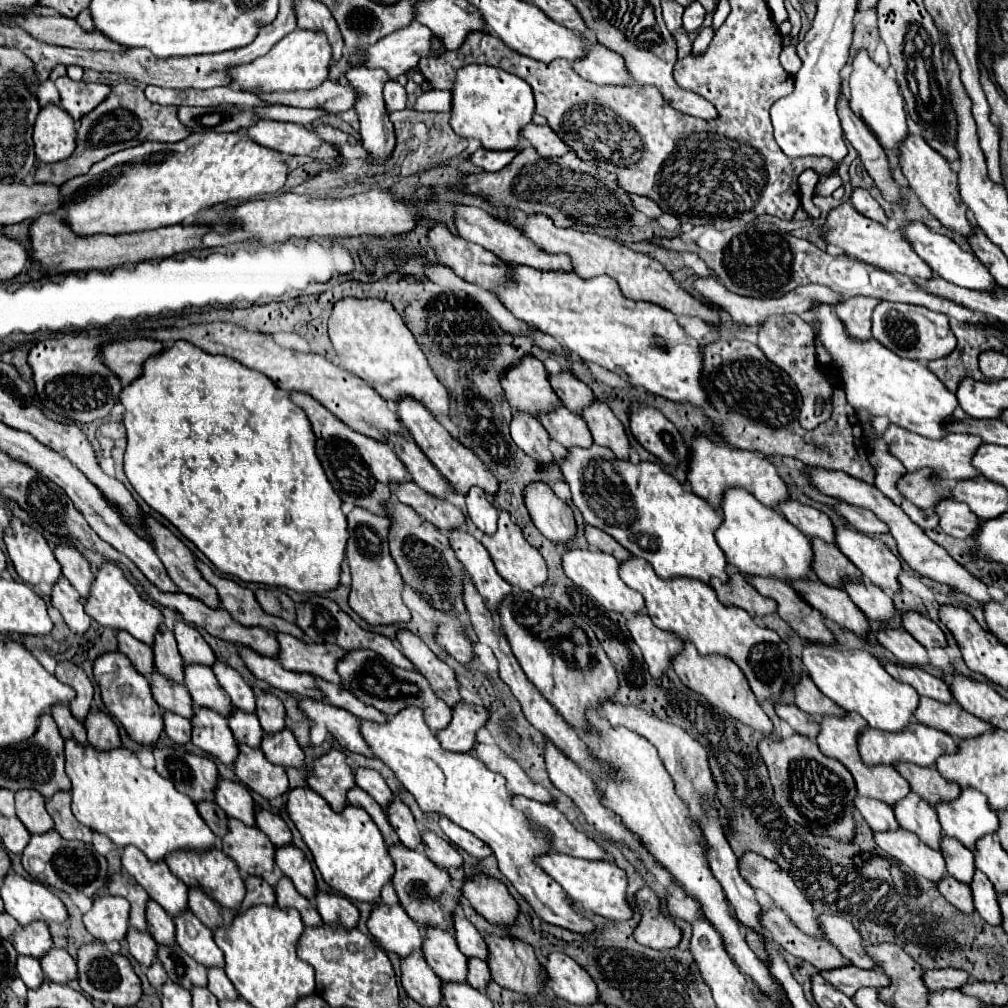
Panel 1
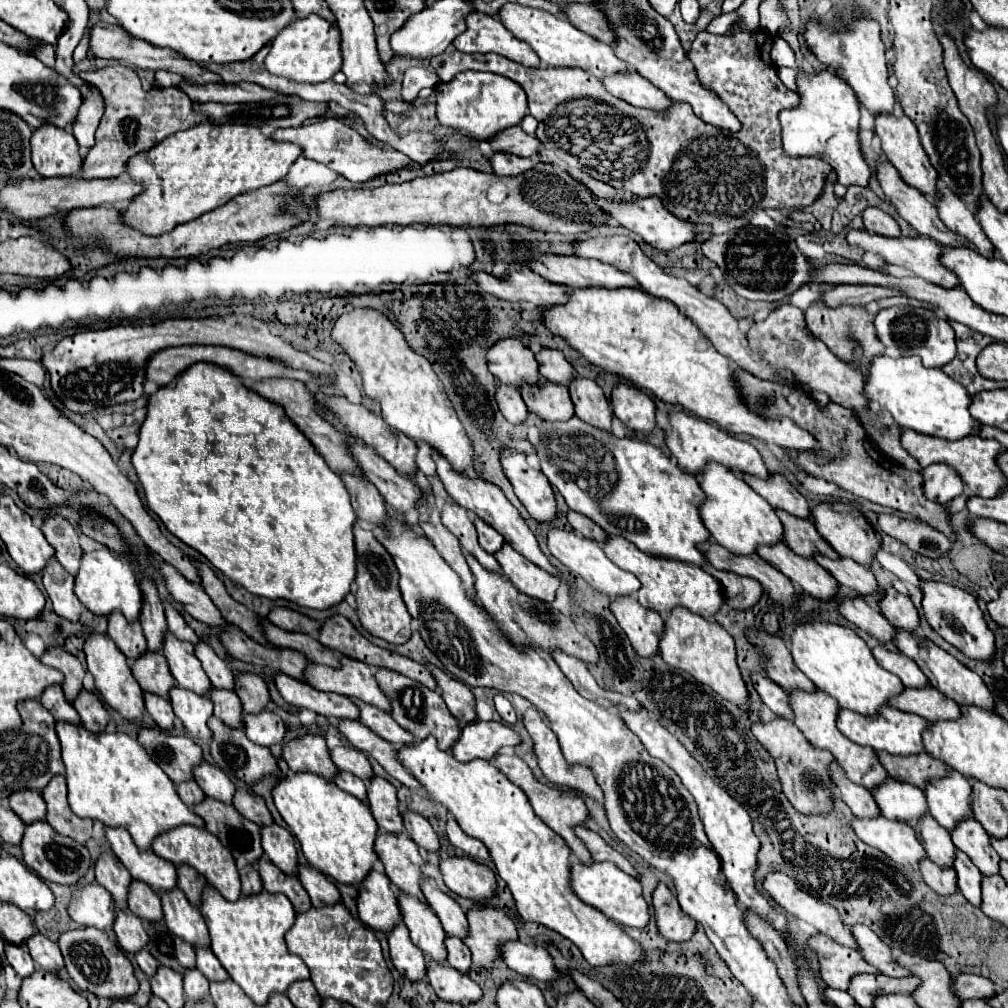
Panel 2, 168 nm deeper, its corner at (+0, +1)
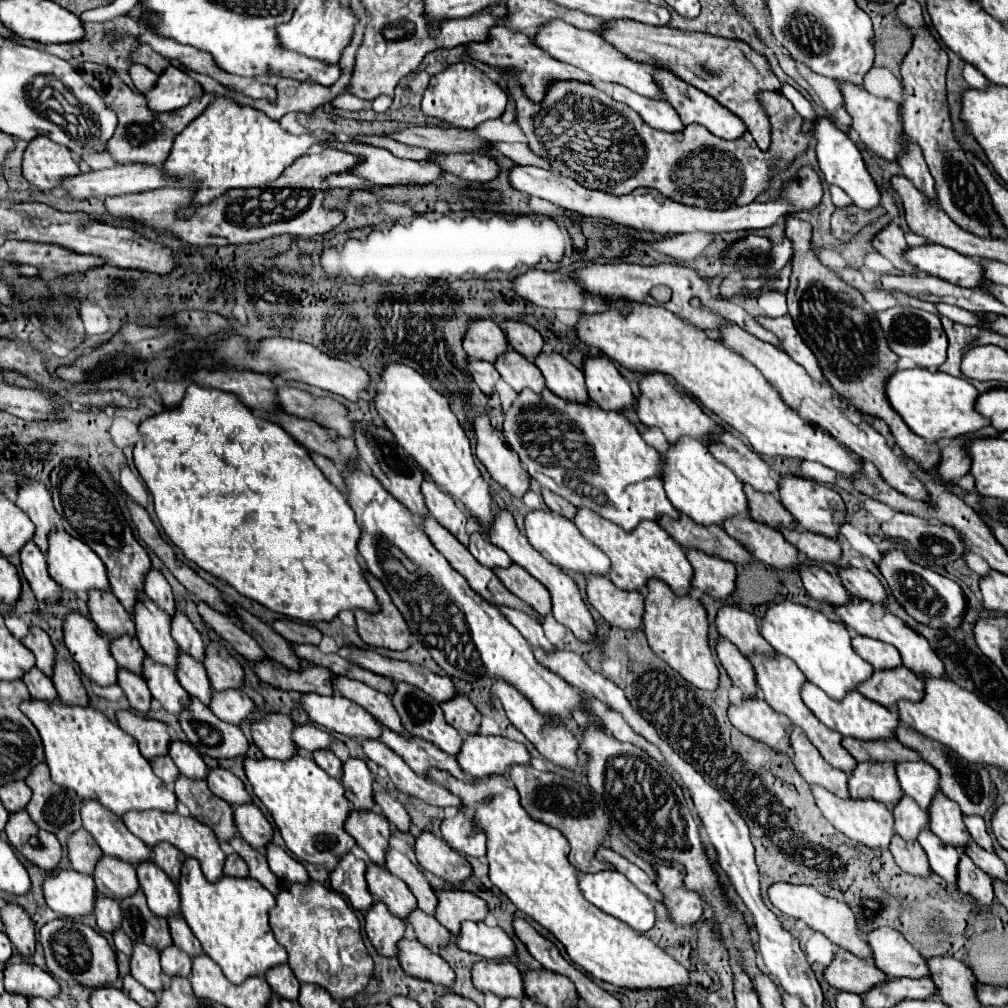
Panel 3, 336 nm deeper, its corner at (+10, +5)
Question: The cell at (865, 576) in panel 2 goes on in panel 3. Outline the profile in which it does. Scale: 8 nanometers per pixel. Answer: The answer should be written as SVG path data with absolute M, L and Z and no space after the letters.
M781 526L781 534L785 536L787 542L791 542L799 552L803 552L809 560L813 562L831 562L835 564L841 556L841 546L837 540L801 530L801 528L785 528Z

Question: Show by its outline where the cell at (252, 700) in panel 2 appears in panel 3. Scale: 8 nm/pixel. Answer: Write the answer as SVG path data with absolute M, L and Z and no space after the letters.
M209 642L205 650L203 666L207 670L209 682L215 690L241 688L243 686L243 668L219 642Z

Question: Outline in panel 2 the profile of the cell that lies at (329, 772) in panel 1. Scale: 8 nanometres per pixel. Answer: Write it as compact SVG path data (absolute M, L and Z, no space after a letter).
M307 734L289 744L283 744L283 758L293 772L311 772L333 782L339 772L331 760L323 736Z

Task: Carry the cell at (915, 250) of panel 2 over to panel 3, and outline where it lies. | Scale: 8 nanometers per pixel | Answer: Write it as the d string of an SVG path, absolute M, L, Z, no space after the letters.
M925 244L911 248L905 254L907 262L937 278L945 278L963 288L979 288L985 284L985 270L981 260L963 256L939 244Z

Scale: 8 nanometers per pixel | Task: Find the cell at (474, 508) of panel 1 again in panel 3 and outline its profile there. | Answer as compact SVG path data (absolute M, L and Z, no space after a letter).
M473 532L471 534L471 540L469 540L469 552L475 556L475 560L491 570L495 568L509 568L511 566L511 558L501 550L497 548L495 544L487 542L481 534Z

